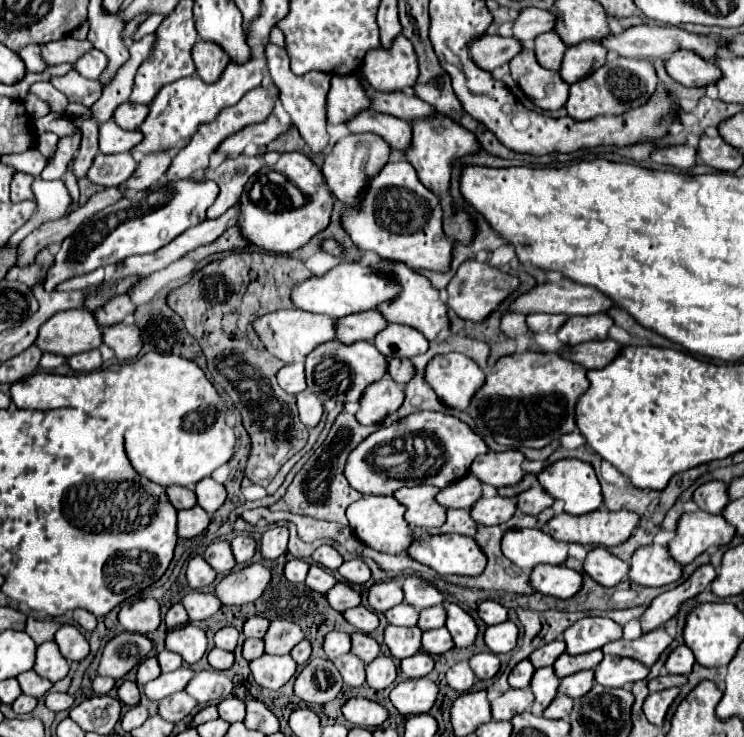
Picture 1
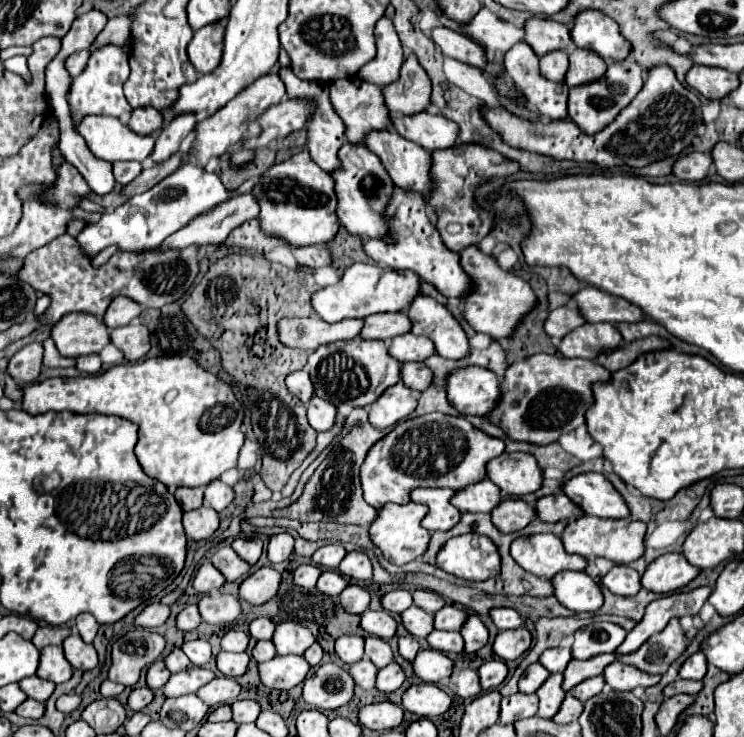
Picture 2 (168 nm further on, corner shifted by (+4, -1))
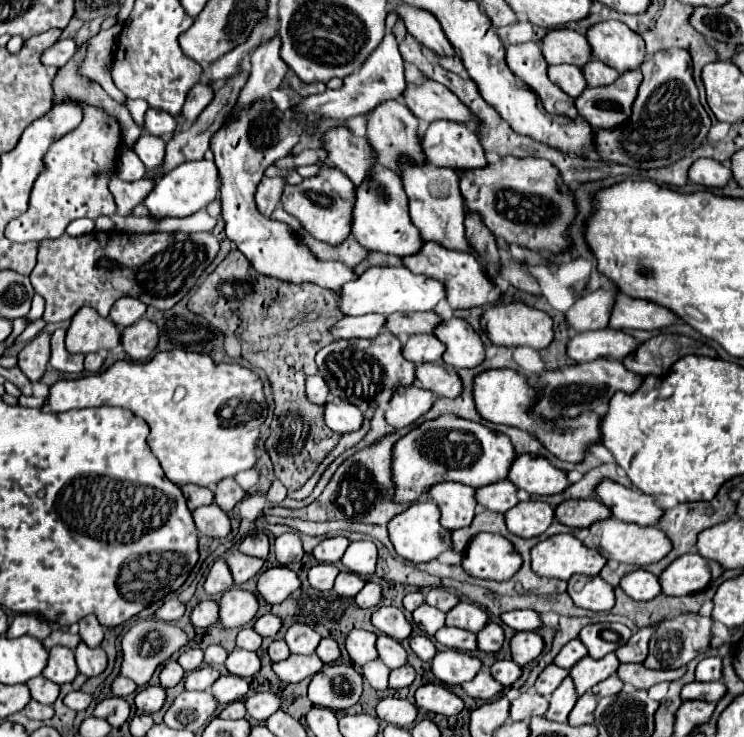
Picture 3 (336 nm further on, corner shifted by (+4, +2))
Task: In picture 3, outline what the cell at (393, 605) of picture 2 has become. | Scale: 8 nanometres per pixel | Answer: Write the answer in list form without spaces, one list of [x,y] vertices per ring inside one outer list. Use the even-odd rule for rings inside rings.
[[[414,591],[414,593],[408,593],[404,597],[404,609],[406,611],[414,611],[420,605],[424,605],[424,593],[422,591]]]

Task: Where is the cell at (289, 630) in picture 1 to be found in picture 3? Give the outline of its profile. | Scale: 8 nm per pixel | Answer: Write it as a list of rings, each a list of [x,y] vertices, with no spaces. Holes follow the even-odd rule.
[[[294,623],[288,631],[286,631],[286,643],[290,647],[292,653],[300,653],[300,655],[312,655],[320,643],[320,635],[308,627],[308,625],[300,625]]]

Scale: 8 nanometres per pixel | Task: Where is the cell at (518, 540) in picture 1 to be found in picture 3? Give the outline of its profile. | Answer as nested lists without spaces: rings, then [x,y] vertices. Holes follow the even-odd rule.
[[[570,533],[554,535],[552,539],[546,539],[532,549],[532,569],[544,577],[556,577],[568,581],[572,575],[598,575],[604,565],[606,565],[606,557],[598,549],[586,547],[578,537]]]

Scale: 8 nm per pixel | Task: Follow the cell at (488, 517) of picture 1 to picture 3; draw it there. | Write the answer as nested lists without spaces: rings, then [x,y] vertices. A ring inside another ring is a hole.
[[[520,501],[506,513],[508,529],[518,537],[542,535],[554,521],[554,509],[544,501]]]

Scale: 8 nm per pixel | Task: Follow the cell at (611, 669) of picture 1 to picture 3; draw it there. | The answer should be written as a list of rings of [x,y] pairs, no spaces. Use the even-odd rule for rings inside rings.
[[[620,665],[618,667],[618,677],[624,683],[634,685],[636,689],[650,689],[652,685],[662,683],[662,681],[670,683],[670,681],[680,679],[684,673],[686,673],[686,667],[680,667],[676,671],[654,671],[644,665]]]

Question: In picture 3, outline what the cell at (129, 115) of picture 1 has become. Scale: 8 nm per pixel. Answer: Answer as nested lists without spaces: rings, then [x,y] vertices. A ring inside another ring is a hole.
[[[148,109],[148,115],[146,115],[146,131],[150,135],[156,135],[156,137],[162,137],[162,135],[168,135],[168,133],[174,133],[178,129],[178,121],[176,117],[172,117],[170,113],[166,111],[160,111],[160,109]]]

